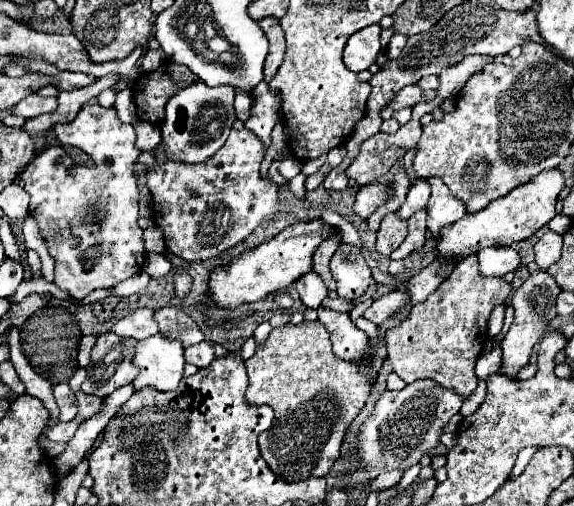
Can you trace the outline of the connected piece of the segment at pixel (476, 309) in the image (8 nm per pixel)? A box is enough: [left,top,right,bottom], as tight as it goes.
[385,255,511,397]

